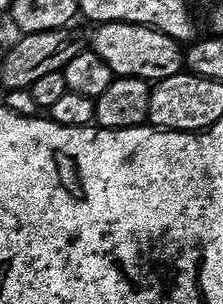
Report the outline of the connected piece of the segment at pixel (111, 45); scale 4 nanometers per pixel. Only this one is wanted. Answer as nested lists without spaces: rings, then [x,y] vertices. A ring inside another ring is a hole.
[[[103,22],[93,27],[92,48],[115,76],[136,76],[157,80],[176,76],[184,70],[184,50],[172,36],[160,32],[155,26],[141,26],[135,22]]]

